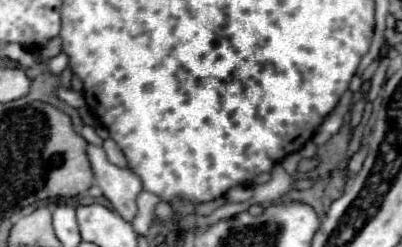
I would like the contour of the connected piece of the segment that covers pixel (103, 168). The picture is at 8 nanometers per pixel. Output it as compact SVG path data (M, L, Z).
M89 145L87 157L93 171L93 183L103 189L103 195L111 201L113 209L127 221L131 221L137 213L135 197L141 193L141 181L131 173L131 169L121 169L107 161L105 151L101 147Z

